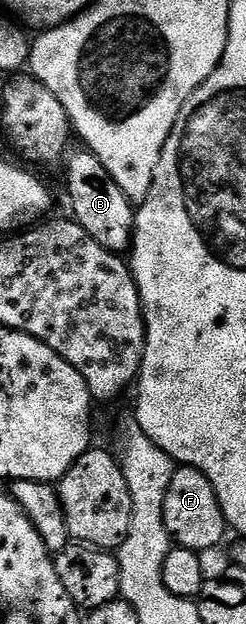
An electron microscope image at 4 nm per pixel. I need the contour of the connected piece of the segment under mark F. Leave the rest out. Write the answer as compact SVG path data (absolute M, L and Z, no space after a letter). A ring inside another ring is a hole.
M179 466L175 470L172 485L168 485L168 497L164 497L164 525L171 540L189 551L207 553L221 545L228 524L220 509L216 489L212 489L212 481L208 481L200 469Z

